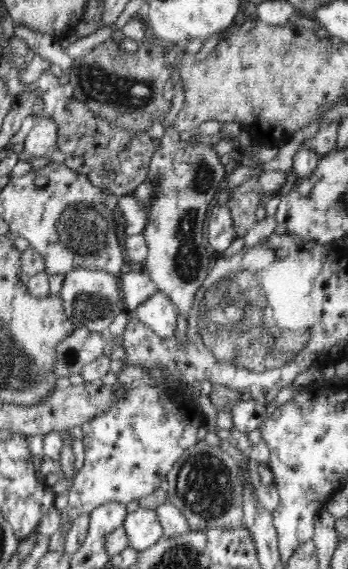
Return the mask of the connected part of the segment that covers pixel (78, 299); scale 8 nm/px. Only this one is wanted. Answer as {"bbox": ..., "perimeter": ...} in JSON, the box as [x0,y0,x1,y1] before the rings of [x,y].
{"bbox":[60,268,126,334],"perimeter":[[[77,268],[66,272],[64,279],[60,297],[66,317],[69,317],[75,330],[89,329],[95,333],[107,334],[115,317],[126,311],[118,281],[119,275],[101,270]]]}

